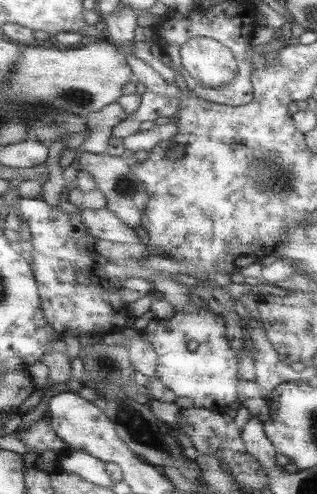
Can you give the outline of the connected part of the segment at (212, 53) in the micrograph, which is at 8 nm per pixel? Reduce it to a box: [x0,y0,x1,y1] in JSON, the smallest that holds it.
[182,37,238,89]

